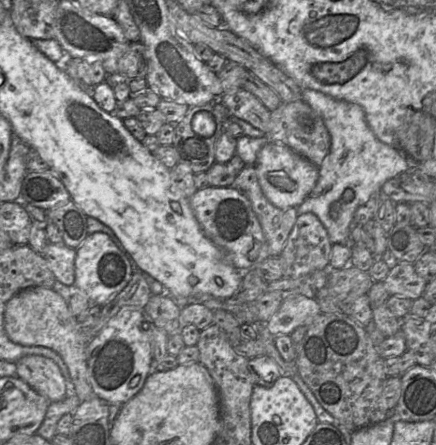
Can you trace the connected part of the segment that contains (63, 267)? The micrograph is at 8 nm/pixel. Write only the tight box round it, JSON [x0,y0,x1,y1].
[41,243,76,286]

